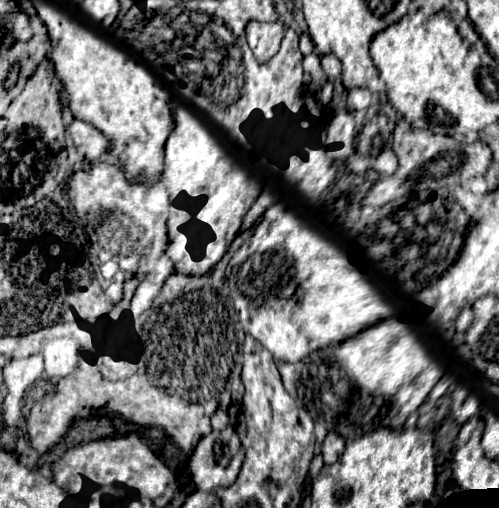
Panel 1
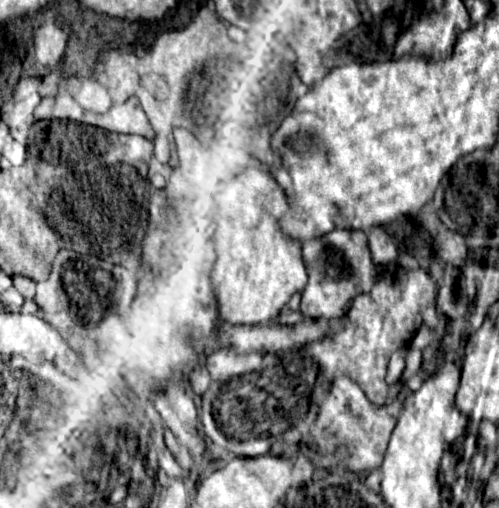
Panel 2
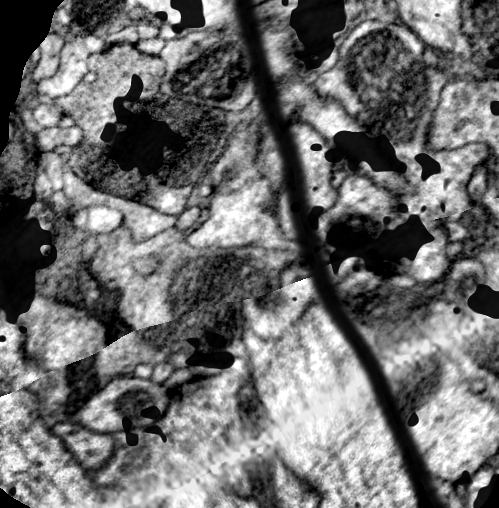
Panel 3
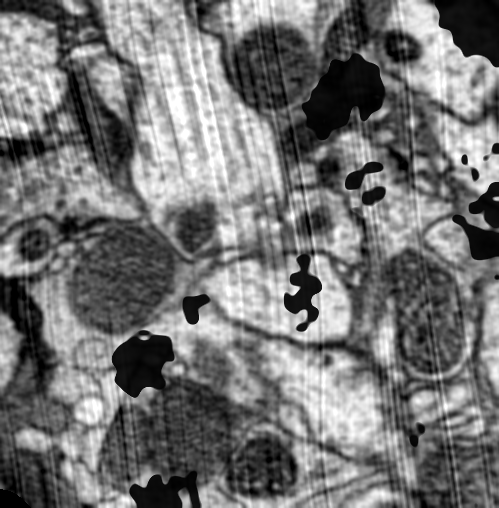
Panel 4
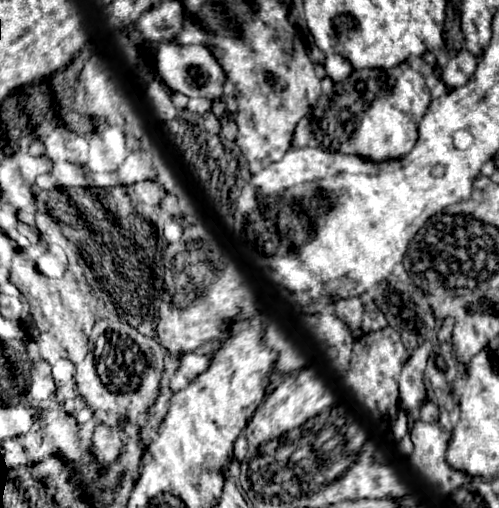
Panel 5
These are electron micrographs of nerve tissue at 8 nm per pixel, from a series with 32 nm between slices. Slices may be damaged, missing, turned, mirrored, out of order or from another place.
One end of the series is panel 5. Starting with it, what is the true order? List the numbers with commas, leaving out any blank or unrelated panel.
5, 1, 4, 2, 3

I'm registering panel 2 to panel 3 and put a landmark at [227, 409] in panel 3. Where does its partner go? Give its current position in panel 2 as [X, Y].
[321, 36]

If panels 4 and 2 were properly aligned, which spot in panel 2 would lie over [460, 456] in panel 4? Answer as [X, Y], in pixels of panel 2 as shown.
[141, 456]

